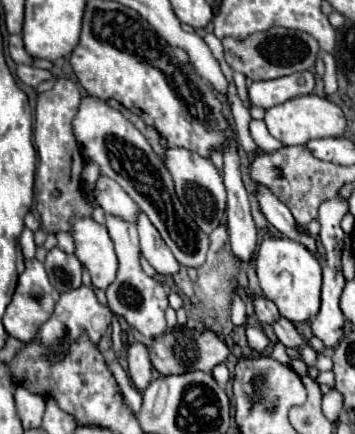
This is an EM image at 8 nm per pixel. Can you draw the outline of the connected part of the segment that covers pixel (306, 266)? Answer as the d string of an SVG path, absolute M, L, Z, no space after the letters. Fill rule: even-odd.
M264 238L256 254L256 272L264 296L272 300L280 314L290 322L306 322L316 316L320 308L320 286L322 286L322 268L316 256L290 238Z

